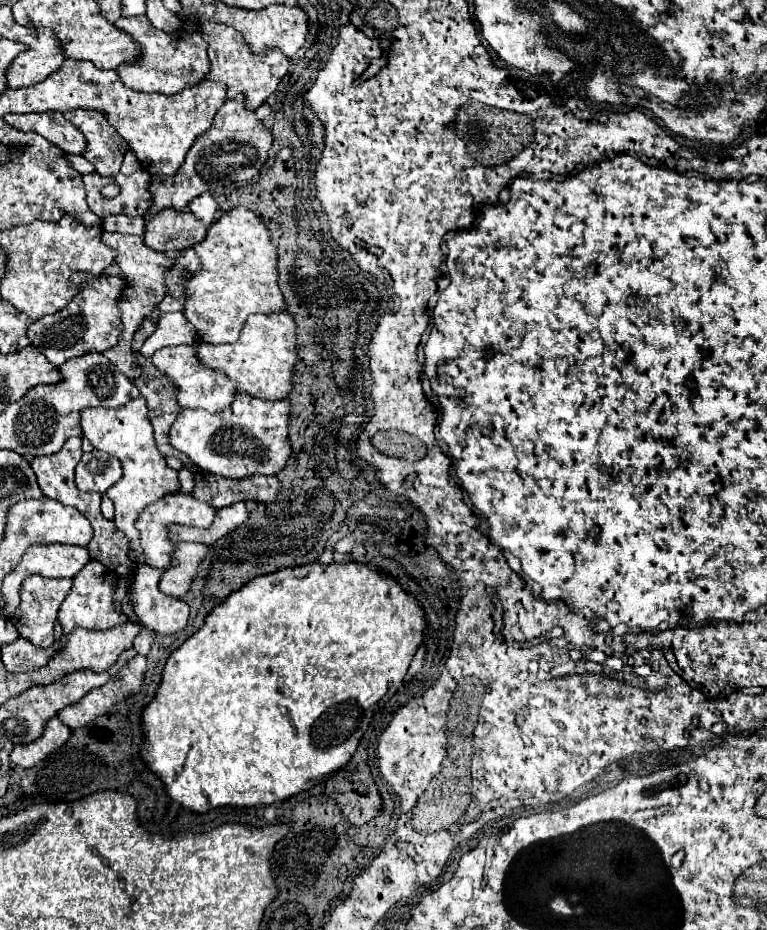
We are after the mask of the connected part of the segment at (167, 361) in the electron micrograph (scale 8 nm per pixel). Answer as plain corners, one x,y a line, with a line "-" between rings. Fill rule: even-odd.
198,343
160,349
152,356
152,363
158,371
162,371
176,385
176,401
180,407
190,407
190,409
202,407
210,413
224,411
232,403
232,395
238,393
238,387
232,385
232,381
226,379
226,375
204,367
196,359
196,347
198,347

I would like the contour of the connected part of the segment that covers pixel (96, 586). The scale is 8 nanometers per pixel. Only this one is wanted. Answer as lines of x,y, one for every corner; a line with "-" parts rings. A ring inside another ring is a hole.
90,559
88,565
84,565
84,569
74,577
74,587
68,593
68,597
64,599
64,603
60,605
58,611
58,619
62,623
62,643
60,647
64,647
66,643
66,635
68,631
82,627
82,629
110,629
116,625
122,625
124,621
128,621
124,615
116,613
114,605
112,605
112,591
114,591
114,575
112,571
108,571
108,567
100,565
96,559

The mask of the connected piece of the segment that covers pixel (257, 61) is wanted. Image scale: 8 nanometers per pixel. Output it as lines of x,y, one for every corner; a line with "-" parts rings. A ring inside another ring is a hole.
202,23
200,35
208,43
208,57
210,57
210,73
206,75
212,81
228,81
228,99
236,95
244,95
244,105
254,111
258,109
268,95
276,89
278,81
286,75
290,63
282,51
266,51
264,55
252,55
248,45
244,43
242,35
234,31
234,27
220,25
220,23

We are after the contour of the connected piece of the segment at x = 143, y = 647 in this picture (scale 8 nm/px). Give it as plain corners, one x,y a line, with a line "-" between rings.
142,629
140,631
140,635
134,639
134,649
140,653
140,655
148,655
148,651
150,651
150,645
152,645
152,631
148,631
148,629

